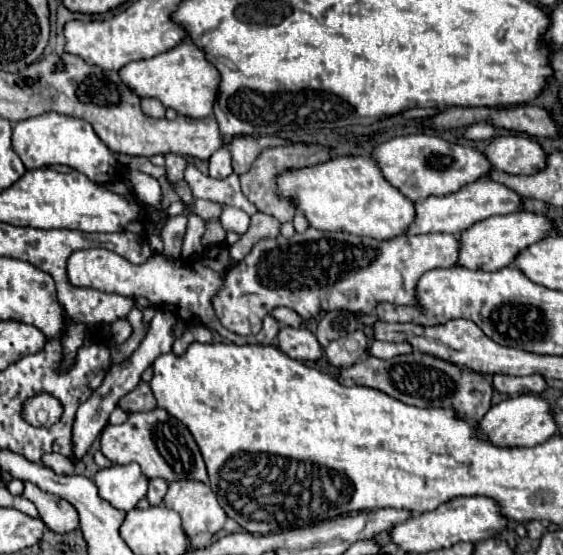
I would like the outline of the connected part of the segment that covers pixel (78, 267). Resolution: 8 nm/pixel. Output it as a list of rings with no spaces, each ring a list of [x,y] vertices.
[[[88,247],[88,249],[74,251],[70,255],[66,273],[68,273],[70,285],[74,285],[74,287],[88,287],[88,289],[104,291],[104,293],[118,293],[118,295],[130,297],[130,299],[146,297],[150,301],[150,305],[156,309],[162,309],[162,305],[170,305],[174,309],[174,313],[178,315],[178,319],[184,321],[186,325],[194,325],[194,323],[206,325],[208,329],[220,333],[220,337],[224,337],[230,343],[236,343],[236,345],[246,345],[246,343],[274,345],[276,343],[276,335],[278,335],[280,327],[272,315],[266,315],[262,321],[262,329],[256,335],[248,335],[248,337],[240,337],[222,327],[222,323],[214,315],[210,299],[222,287],[224,275],[218,275],[212,269],[208,269],[196,261],[188,263],[182,259],[166,259],[162,253],[154,253],[142,265],[134,265],[110,249]]]

